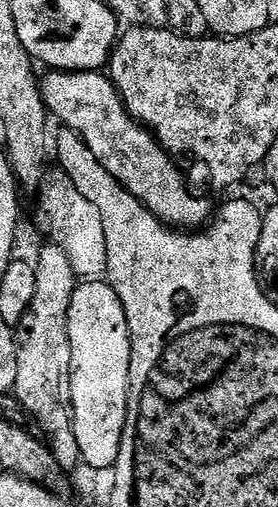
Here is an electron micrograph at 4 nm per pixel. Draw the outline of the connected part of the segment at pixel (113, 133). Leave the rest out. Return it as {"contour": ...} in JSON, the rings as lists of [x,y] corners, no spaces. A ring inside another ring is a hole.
{"contour":[[[56,71],[43,74],[40,79],[42,99],[49,114],[62,122],[61,126],[74,131],[96,153],[96,161],[132,193],[142,200],[149,211],[175,229],[198,229],[209,224],[212,209],[206,199],[197,199],[190,192],[182,171],[177,167],[175,156],[169,155],[148,127],[137,123],[124,101],[114,88],[109,74],[102,71]]]}

